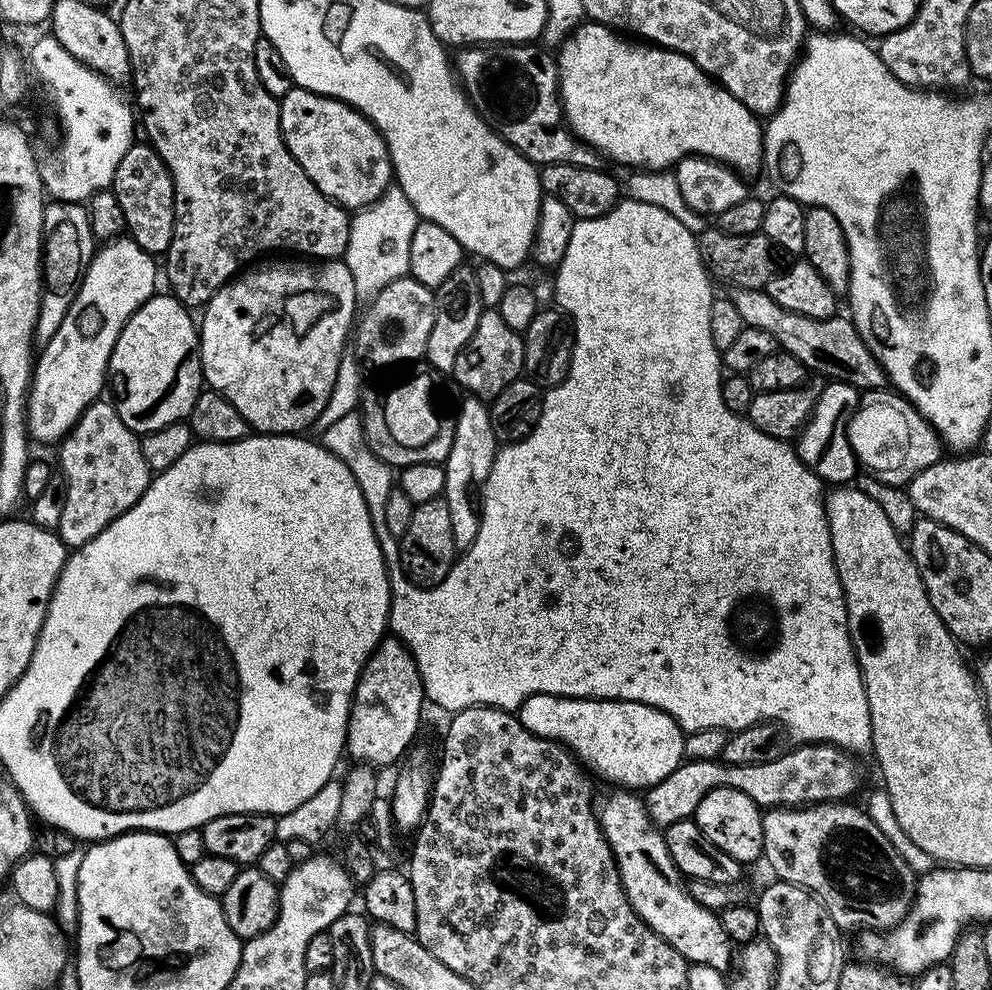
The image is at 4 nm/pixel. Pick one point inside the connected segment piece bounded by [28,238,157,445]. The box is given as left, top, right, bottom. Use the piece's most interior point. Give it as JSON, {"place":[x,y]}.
{"place":[70,370]}

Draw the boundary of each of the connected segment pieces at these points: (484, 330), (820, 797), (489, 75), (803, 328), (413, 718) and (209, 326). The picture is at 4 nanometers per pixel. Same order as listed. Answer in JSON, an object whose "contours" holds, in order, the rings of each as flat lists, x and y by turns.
{"contours":[[[485,310,482,318,478,318,478,327,474,329,470,342,466,342,466,346,462,346,462,354,458,354,458,358,454,362,454,370,450,376,451,379,456,379,465,388,465,393,478,396,485,402,491,402,496,399,498,394,502,394,502,390,506,390,506,386,510,386,510,382,521,379,523,370,523,335,510,330,510,326,506,326,506,322,498,310]],[[800,744,789,747,782,754,782,758,774,758,774,762,762,762,762,766,734,766,720,760,684,760,662,782,653,784,647,789,643,802,648,807,652,823,663,830,674,822,693,819,698,810,698,802,710,794,715,788,733,788,742,790,746,798,759,804,761,809,770,808,798,808,805,804,827,804,829,802,844,802,856,792,856,787,864,780,864,768,857,757,843,748,836,748,833,744]],[[535,43,526,44,478,44,464,46,454,56,454,71,458,83,464,89,472,108,485,120,489,128,499,132,508,145,521,152,537,166,545,164,577,164,587,168,599,168,602,157,596,149,572,135,564,119,564,105,560,102,560,74,551,51]],[[737,288,730,298,738,309,738,314,742,314,745,326,769,332,776,338,777,345,783,351,794,354,794,358,798,358,798,362,802,362,809,373,817,372,820,376,828,376,824,378,829,381,840,380,857,390,880,390,889,383,883,366,878,358,874,358,874,354,870,354,866,342,862,342,858,330,847,315,806,318,806,314,794,314,778,306,778,302,770,298,767,290,759,288]],[[395,638,381,640,380,645,372,651,371,658,365,662,356,683,356,692,352,695,352,708,348,711,347,755,352,755,353,761,370,764,380,770,395,760,403,761,406,753,413,747,412,739,420,728,420,711,423,710,424,704,426,705,426,697,422,678,418,674,418,666,411,650]],[[284,258,288,260,276,260,273,264,260,264,257,263,255,266,257,268,252,268,247,272,247,270,241,271,239,275,228,281,228,283,223,284,223,286,216,291,216,293,208,299,208,303,204,305,202,309,202,315,204,317,199,317,198,320,198,331,200,333,200,369,204,371,203,383,207,385,211,391,222,394,226,399,231,402,234,406,234,410,238,410,238,414,242,414,242,418,246,418,249,429,258,431,260,434,300,434,305,430,303,428,311,429,315,425,318,414,322,414,322,406,326,406,326,402,330,398,330,390,334,390,334,378,338,378,338,366,342,362,342,358,346,354,346,348,344,348,344,343,349,343,350,333,354,328,354,321,358,316,358,308,356,312,356,307,358,307,358,301,356,299,356,291,354,290,354,277,350,275,350,270,345,266,343,259,337,258,335,260,321,260,319,262,309,262,304,258]]]}

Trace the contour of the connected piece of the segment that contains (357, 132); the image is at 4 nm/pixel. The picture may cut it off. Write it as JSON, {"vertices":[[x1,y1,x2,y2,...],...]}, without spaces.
{"vertices":[[295,86,287,94,279,97,279,101,280,129,286,146,298,162,298,166,302,166,306,174,310,174,310,182,314,182,314,186,318,186,318,190,322,190,326,198,346,209,359,210,375,202,393,183,392,159,386,142,379,130,357,108,352,108,349,104,343,104,340,100,329,96,320,96,317,92]]}

